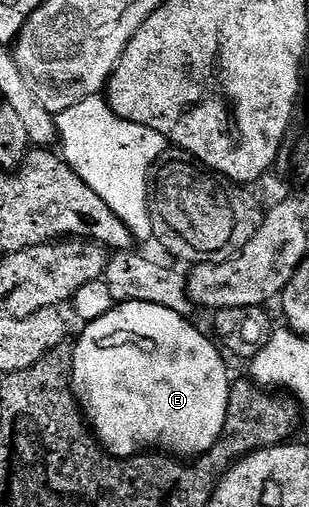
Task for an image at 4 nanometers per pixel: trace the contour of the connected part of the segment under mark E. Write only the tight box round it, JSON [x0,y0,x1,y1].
[72,302,231,460]

